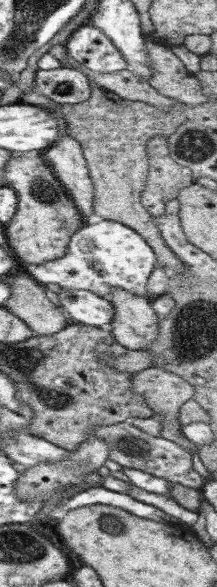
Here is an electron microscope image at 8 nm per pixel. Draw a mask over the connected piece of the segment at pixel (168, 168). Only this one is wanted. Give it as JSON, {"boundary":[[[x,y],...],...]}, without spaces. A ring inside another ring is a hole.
{"boundary":[[[157,134],[148,141],[148,180],[141,190],[144,207],[155,218],[164,211],[166,203],[193,182],[191,172],[173,161],[168,137]]]}

